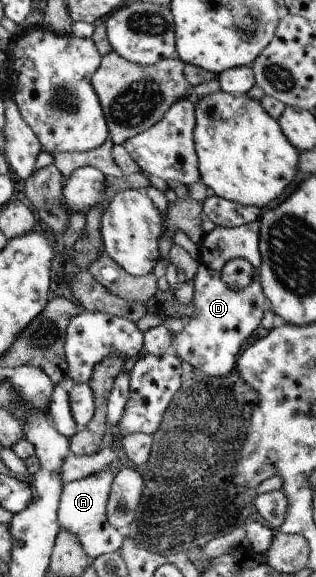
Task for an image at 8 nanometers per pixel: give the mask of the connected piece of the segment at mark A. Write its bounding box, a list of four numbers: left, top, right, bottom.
[57,459,124,561]

